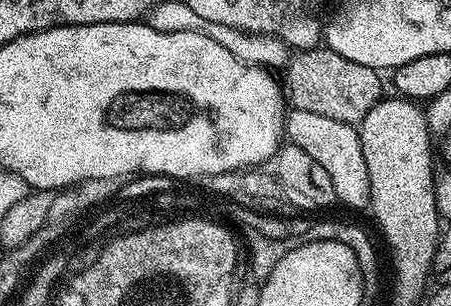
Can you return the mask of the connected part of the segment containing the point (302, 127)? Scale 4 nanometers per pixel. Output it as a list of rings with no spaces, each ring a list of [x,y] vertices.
[[[290,110],[285,117],[284,134],[288,142],[299,145],[331,176],[331,186],[340,206],[361,211],[371,203],[371,177],[367,177],[367,161],[363,161],[361,132],[354,124],[335,121],[320,113],[303,113]]]

